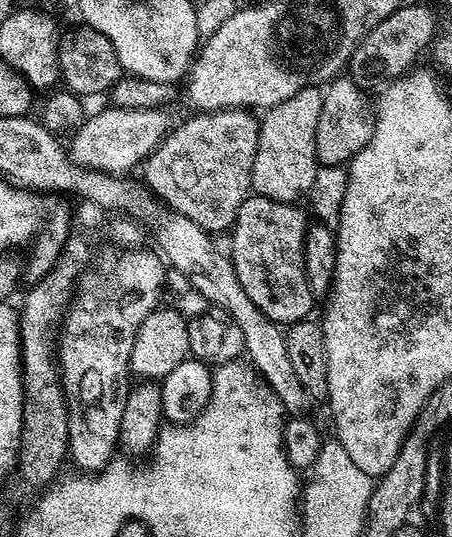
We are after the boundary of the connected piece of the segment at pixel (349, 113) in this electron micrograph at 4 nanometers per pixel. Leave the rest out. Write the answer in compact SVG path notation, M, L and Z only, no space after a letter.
M341 75L328 82L323 93L323 107L319 111L319 127L315 127L315 153L318 166L341 165L348 166L373 134L373 118L375 116L371 97L368 97L349 75Z

